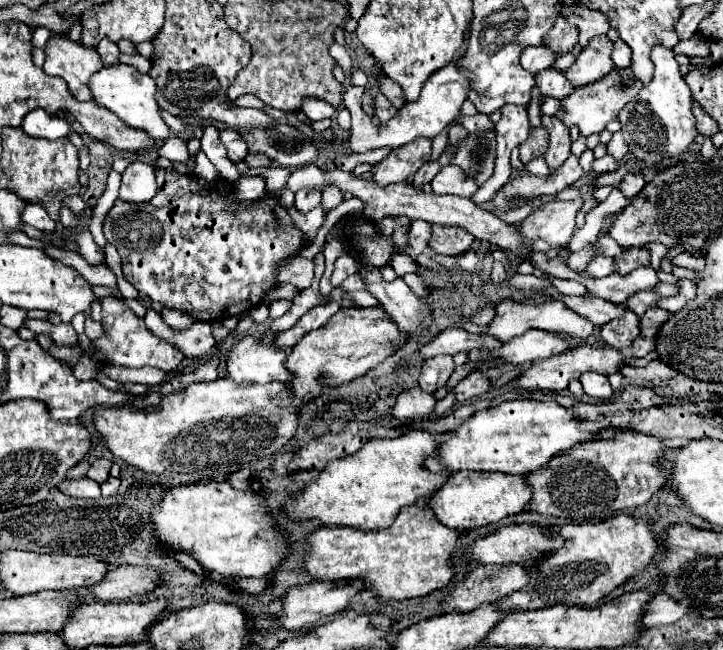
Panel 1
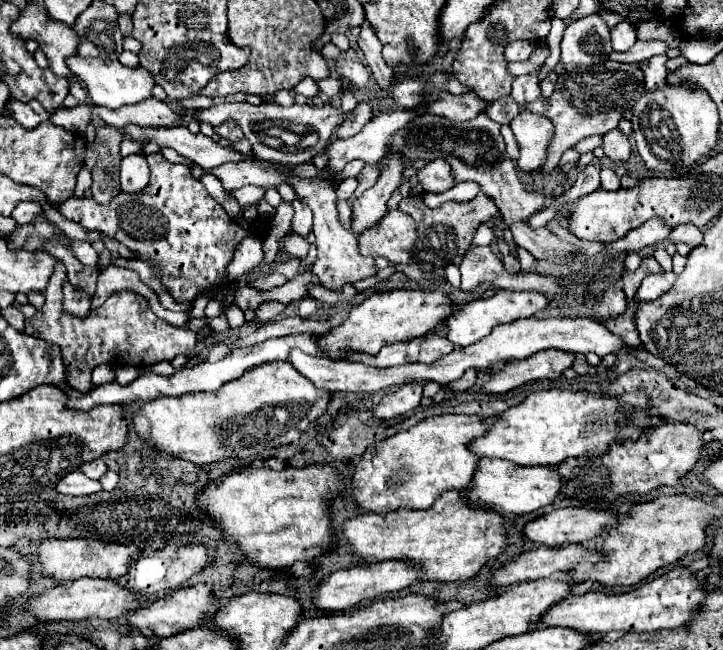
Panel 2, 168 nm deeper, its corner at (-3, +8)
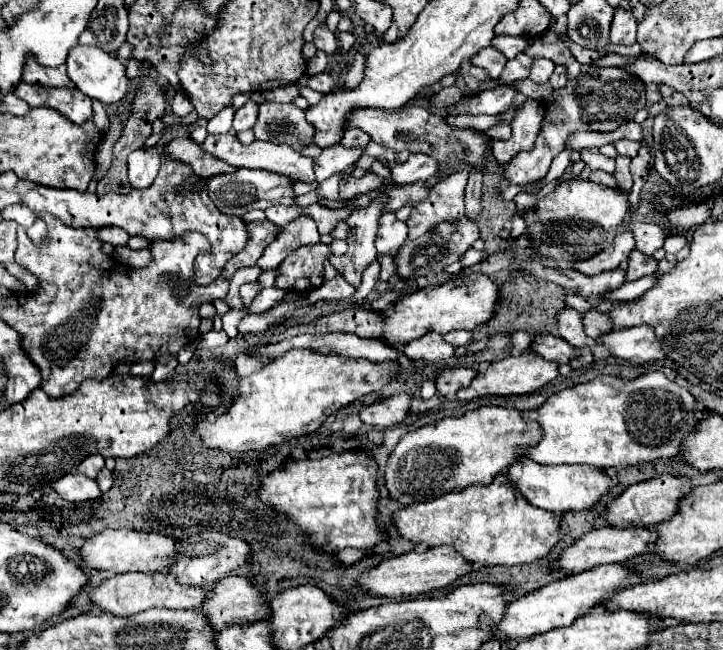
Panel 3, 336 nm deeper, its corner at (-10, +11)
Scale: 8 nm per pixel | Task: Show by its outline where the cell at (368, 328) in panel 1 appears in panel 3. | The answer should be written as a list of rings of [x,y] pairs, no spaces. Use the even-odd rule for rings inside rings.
[[[473,273],[467,277],[451,279],[443,285],[419,289],[407,297],[401,297],[395,303],[393,311],[385,311],[387,317],[387,343],[409,343],[423,337],[429,331],[449,333],[453,329],[473,331],[479,325],[485,325],[495,315],[495,305],[499,301],[499,285],[483,273]]]

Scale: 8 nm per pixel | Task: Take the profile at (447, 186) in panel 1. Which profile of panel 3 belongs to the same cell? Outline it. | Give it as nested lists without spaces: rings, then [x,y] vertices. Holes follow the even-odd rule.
[[[411,153],[405,163],[395,163],[389,167],[391,181],[397,185],[407,185],[415,181],[427,181],[439,169],[439,163],[425,153]]]

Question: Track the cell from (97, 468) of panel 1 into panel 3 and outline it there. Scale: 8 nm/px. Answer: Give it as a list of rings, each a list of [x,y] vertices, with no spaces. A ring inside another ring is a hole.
[[[89,455],[77,465],[77,473],[85,475],[89,479],[95,479],[97,473],[103,469],[103,465],[105,465],[105,459],[101,455]]]

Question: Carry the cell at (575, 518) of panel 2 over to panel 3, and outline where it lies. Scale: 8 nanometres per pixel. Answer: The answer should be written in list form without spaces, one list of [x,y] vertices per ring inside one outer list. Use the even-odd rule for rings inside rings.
[[[659,475],[637,485],[625,489],[617,499],[609,503],[607,513],[603,519],[615,527],[655,527],[667,519],[671,519],[679,511],[679,501],[691,493],[693,485],[689,477],[675,477],[675,475]]]

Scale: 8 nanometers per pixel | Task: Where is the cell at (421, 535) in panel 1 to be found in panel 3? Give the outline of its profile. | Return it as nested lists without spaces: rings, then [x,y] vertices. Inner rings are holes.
[[[499,475],[491,485],[473,485],[457,493],[447,493],[427,503],[413,503],[395,515],[399,533],[413,543],[451,545],[467,561],[483,565],[521,565],[547,557],[561,541],[559,515],[533,507],[507,475]]]

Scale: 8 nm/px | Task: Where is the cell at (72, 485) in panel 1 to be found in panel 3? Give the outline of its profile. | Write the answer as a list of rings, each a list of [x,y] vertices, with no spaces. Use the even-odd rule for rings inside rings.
[[[77,473],[63,475],[53,483],[53,489],[59,493],[61,499],[69,503],[83,503],[83,501],[93,501],[101,497],[101,491],[93,479],[79,477]]]

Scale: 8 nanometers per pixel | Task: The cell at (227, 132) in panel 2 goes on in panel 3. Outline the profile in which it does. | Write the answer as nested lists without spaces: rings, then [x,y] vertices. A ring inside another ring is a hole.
[[[247,101],[243,107],[239,107],[235,111],[235,117],[233,117],[233,129],[235,131],[245,131],[245,129],[251,129],[255,119],[257,119],[257,111],[259,111],[259,103],[255,101]]]

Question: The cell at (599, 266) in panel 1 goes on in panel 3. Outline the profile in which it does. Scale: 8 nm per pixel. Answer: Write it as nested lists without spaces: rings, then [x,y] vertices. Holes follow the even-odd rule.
[[[631,221],[631,231],[637,239],[639,249],[647,255],[653,255],[657,249],[661,249],[665,239],[671,235],[667,227],[655,223],[643,223],[643,221]]]

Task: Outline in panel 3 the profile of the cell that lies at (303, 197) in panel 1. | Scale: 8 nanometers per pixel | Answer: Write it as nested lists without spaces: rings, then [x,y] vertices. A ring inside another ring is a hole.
[[[299,217],[299,219],[291,221],[289,225],[285,225],[283,233],[271,245],[267,245],[267,249],[259,257],[257,265],[263,271],[277,269],[285,261],[285,257],[291,255],[297,247],[317,243],[319,239],[321,239],[321,235],[317,231],[315,221],[311,217]]]

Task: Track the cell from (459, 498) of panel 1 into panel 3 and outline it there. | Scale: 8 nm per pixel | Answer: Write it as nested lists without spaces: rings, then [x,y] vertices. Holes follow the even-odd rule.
[[[521,459],[515,465],[509,467],[509,477],[515,483],[515,487],[527,495],[527,501],[539,509],[565,513],[565,511],[587,511],[597,505],[597,501],[607,495],[617,483],[617,477],[609,477],[605,469],[593,467],[593,465],[539,465],[531,459]]]

